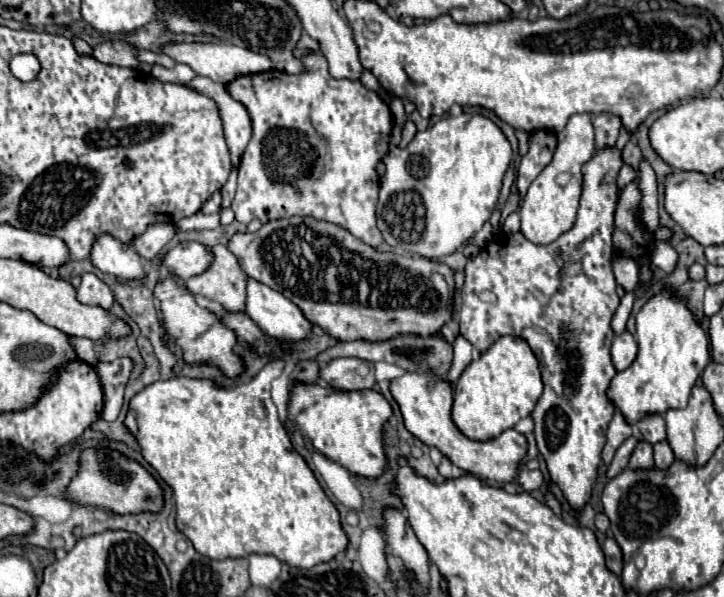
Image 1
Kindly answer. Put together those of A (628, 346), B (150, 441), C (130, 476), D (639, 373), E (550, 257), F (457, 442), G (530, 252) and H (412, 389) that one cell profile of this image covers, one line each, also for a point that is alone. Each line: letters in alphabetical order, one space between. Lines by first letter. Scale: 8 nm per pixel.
A
B
C
D
E G
F H

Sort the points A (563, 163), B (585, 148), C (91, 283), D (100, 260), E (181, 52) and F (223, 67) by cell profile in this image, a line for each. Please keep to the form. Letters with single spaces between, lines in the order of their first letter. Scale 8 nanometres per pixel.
A B
C
D
E F

